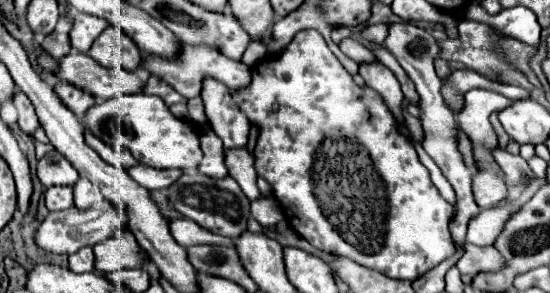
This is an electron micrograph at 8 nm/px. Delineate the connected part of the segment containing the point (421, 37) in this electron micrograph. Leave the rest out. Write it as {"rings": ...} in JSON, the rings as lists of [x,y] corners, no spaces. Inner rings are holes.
{"rings":[[[392,24],[390,26],[390,34],[388,40],[384,44],[400,62],[400,66],[406,70],[406,74],[410,76],[410,80],[416,86],[416,92],[420,96],[420,122],[422,122],[422,130],[424,130],[424,140],[422,140],[422,148],[426,150],[426,154],[440,166],[442,174],[448,178],[448,182],[452,184],[454,192],[456,192],[456,214],[450,222],[450,232],[454,240],[464,240],[466,238],[466,226],[468,220],[472,216],[476,216],[480,212],[478,204],[474,202],[472,196],[472,170],[466,168],[464,158],[460,156],[458,150],[458,130],[456,130],[456,120],[452,110],[448,108],[448,104],[444,102],[444,96],[440,94],[442,88],[442,80],[436,76],[434,72],[434,58],[438,56],[438,42],[422,28],[410,26],[410,24]]]}

